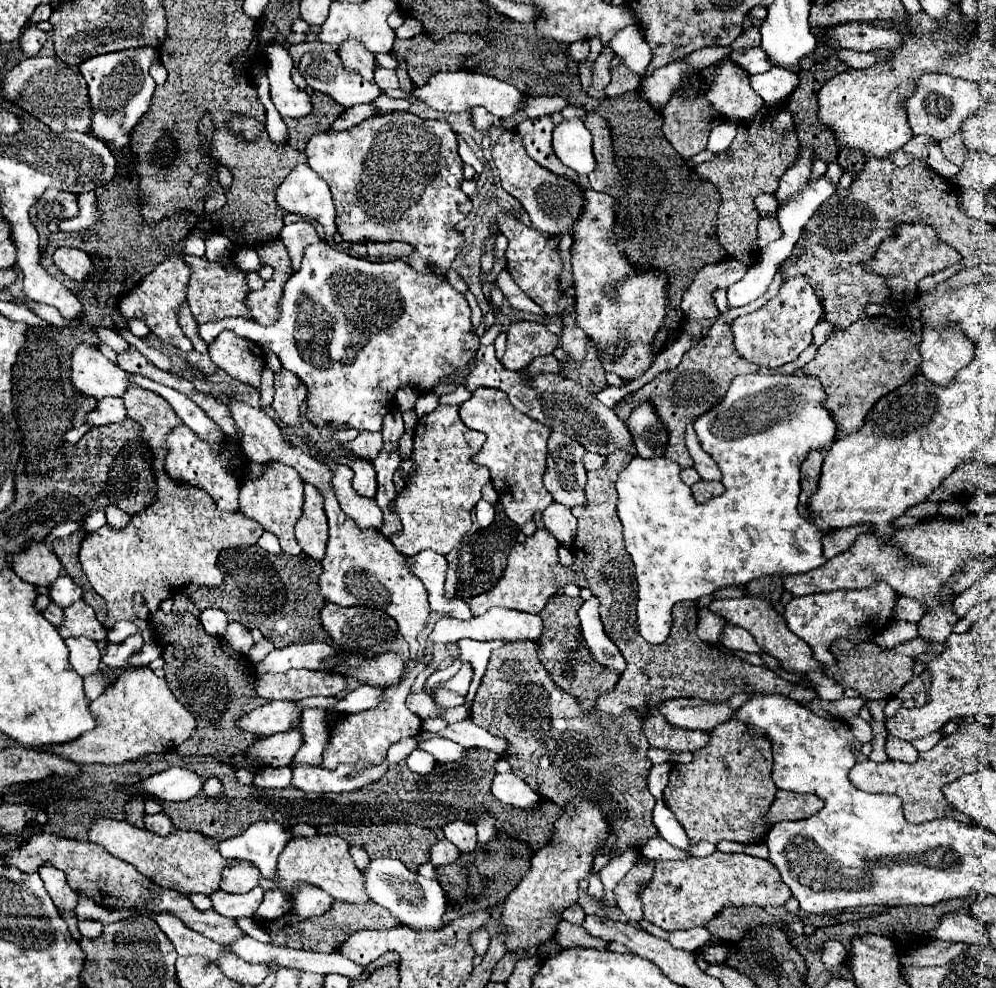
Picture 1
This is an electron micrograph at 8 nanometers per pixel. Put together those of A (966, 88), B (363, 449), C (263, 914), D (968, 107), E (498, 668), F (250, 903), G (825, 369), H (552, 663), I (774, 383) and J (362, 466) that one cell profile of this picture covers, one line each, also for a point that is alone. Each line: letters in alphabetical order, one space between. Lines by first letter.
A D
B
C
E
F
G
H
I
J

